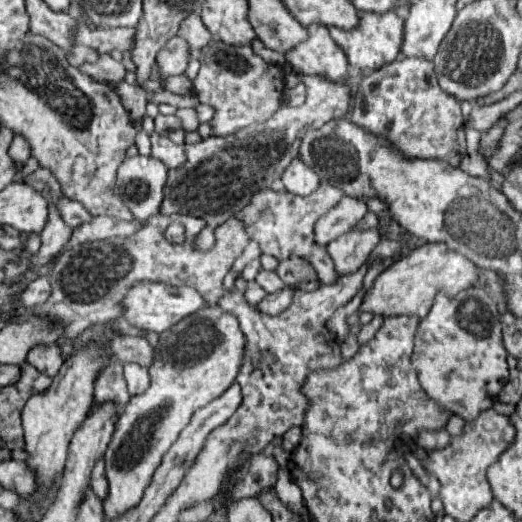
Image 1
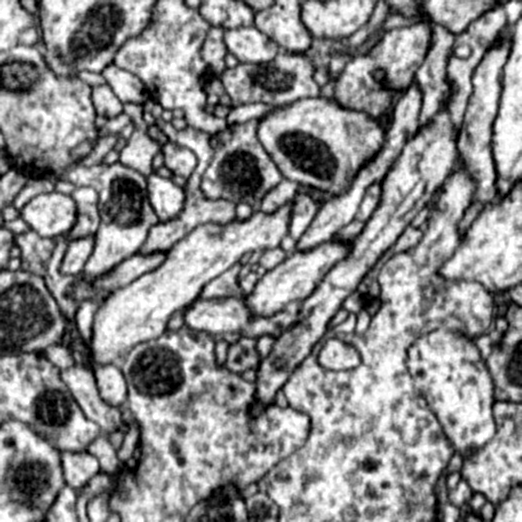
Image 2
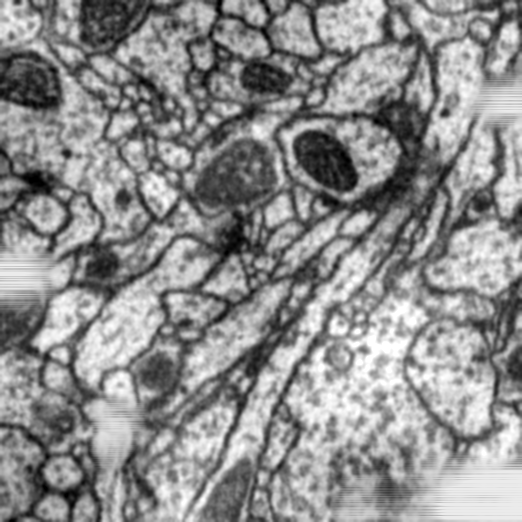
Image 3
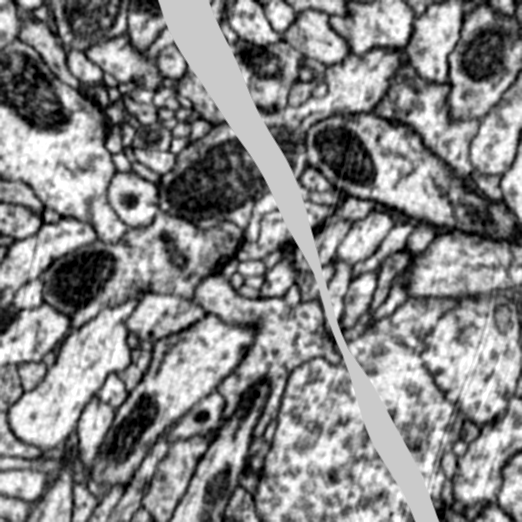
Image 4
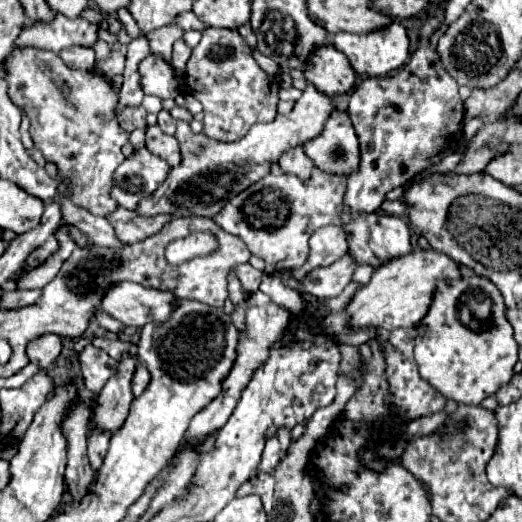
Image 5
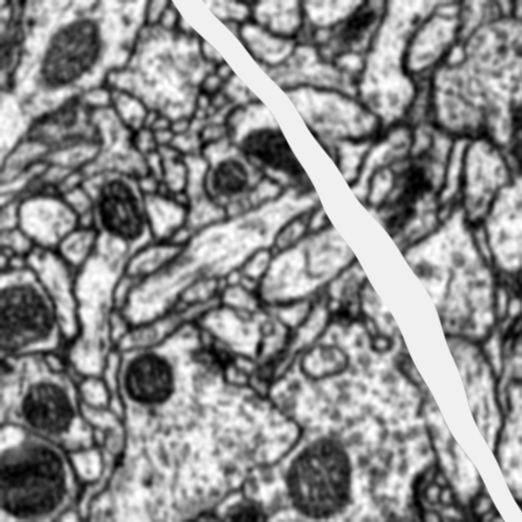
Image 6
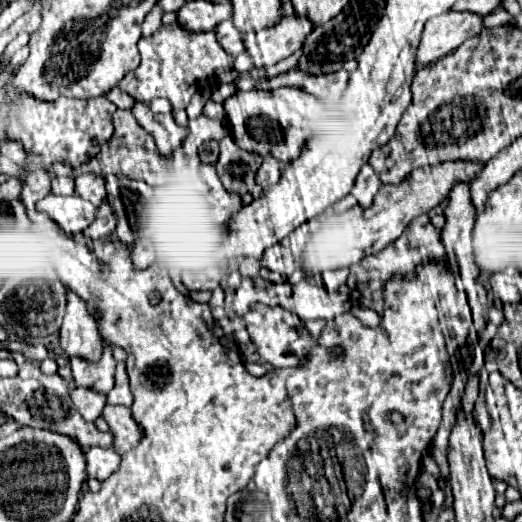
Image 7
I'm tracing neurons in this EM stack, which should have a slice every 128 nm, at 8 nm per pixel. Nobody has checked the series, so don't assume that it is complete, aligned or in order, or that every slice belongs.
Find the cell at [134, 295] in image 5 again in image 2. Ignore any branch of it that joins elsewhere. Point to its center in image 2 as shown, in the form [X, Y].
[230, 315]

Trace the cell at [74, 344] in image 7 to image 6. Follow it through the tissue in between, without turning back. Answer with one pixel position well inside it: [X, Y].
[51, 269]

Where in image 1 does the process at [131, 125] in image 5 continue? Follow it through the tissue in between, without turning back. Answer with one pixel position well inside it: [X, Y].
[135, 101]

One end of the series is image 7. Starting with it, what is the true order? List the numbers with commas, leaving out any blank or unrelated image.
7, 6, 2, 3, 4, 1, 5

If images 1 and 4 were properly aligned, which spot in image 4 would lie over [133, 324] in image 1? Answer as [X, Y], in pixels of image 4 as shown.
[116, 332]

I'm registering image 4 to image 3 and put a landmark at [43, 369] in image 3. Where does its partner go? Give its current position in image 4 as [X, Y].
[29, 376]

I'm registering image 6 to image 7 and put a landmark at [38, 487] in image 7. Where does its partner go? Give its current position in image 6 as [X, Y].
[36, 488]

